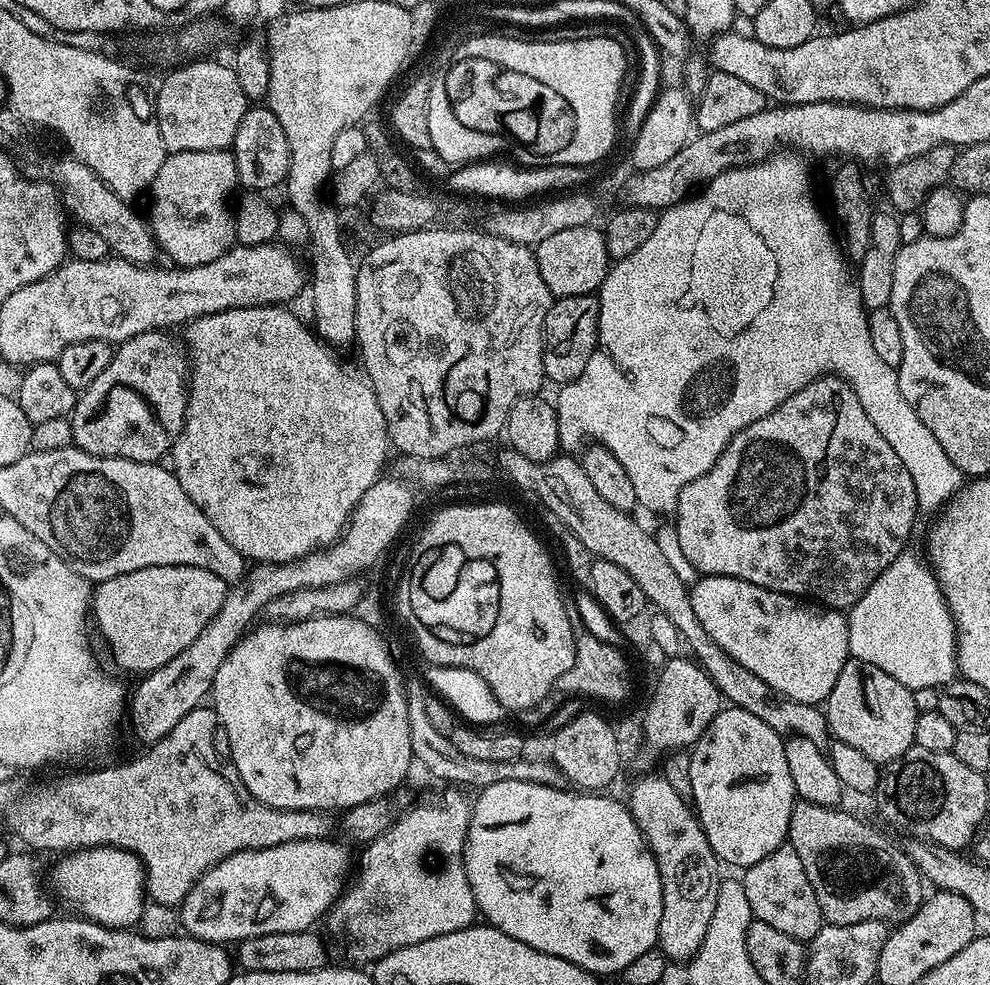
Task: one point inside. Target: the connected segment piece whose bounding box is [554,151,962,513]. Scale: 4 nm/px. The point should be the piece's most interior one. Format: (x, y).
(740, 297)

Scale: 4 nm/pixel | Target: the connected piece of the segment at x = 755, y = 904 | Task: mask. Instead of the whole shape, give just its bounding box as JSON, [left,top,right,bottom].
[742,844,826,942]

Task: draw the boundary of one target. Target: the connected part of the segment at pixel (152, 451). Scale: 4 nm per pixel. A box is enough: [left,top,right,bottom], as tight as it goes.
[70,330,190,464]

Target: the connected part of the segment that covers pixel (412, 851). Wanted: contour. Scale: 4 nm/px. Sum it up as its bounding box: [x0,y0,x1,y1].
[326,786,478,966]

